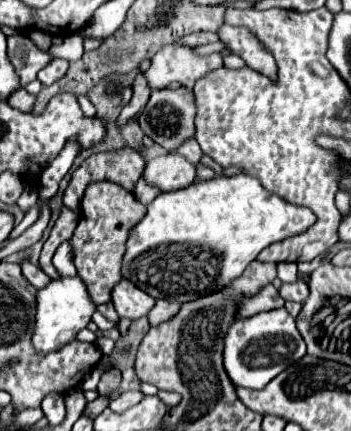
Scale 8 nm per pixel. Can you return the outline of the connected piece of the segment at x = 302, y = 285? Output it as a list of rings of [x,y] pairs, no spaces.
[[[299,279],[299,281],[295,281],[295,283],[285,283],[285,285],[281,285],[279,295],[281,295],[285,301],[291,299],[291,301],[303,303],[303,301],[307,299],[307,295],[309,295],[309,287],[307,287],[305,281]]]

